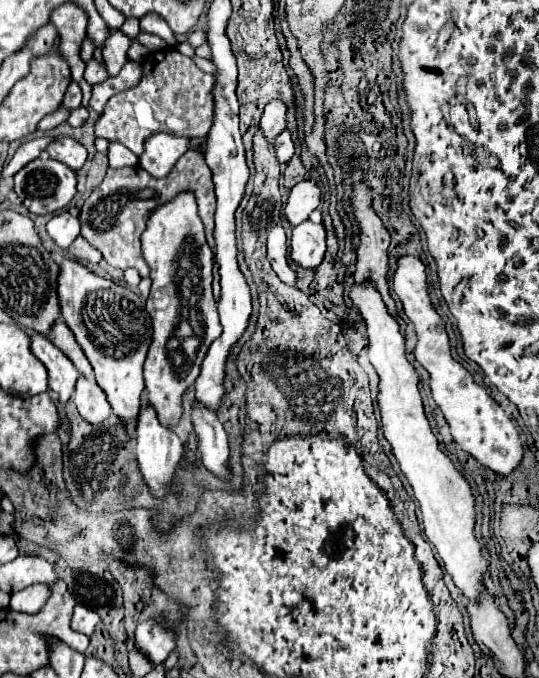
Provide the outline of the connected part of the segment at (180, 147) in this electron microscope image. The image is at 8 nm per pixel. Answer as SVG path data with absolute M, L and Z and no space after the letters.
M157 133L145 141L145 153L139 157L139 165L153 177L167 177L171 167L189 149L189 139Z

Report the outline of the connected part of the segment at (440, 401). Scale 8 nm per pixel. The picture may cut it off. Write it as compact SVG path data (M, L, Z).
M405 255L399 259L395 277L393 277L393 291L403 303L403 309L417 331L417 347L415 347L415 359L429 371L431 375L431 395L445 415L451 435L455 443L471 453L483 467L499 473L499 475L511 475L517 465L523 459L523 441L513 425L513 421L507 417L503 407L481 387L473 381L471 373L463 369L453 357L449 349L449 337L445 331L445 321L435 311L433 301L429 297L429 283L427 283L427 271L421 259Z

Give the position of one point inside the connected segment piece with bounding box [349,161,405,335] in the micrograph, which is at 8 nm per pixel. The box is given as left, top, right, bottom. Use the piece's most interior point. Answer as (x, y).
(372, 265)

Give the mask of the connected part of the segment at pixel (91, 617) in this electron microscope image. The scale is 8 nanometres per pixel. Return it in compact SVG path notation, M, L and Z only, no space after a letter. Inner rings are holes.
M77 605L75 611L73 611L71 627L73 627L75 631L91 637L91 635L95 633L95 627L97 627L99 621L101 621L101 619L99 619L99 615L97 615L95 611L91 611L91 609L83 607L83 605Z

